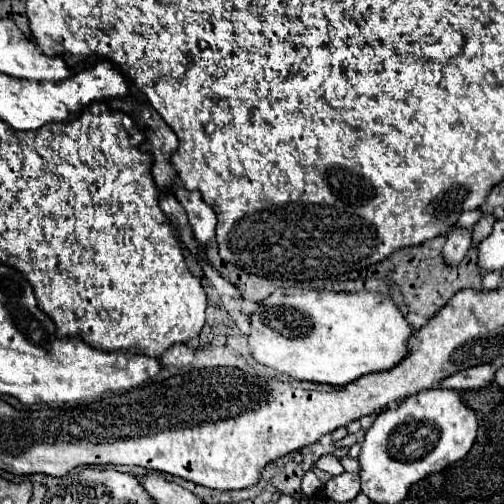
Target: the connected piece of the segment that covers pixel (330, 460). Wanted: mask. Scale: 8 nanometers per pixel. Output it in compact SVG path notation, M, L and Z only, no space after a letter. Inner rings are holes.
M332 455L322 456L314 465L315 468L326 471L332 476L337 476L345 472L340 464L340 460Z

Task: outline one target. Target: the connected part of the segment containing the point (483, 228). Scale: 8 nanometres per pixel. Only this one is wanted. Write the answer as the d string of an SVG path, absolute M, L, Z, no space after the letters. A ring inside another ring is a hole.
M490 214L490 216L482 216L476 224L474 224L474 244L482 240L482 236L488 236L490 234L490 228L492 224L496 222L496 216Z

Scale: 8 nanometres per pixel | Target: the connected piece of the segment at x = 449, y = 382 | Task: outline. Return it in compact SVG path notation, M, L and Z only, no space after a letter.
M480 364L462 372L456 372L440 382L442 388L456 388L456 390L478 390L494 380L496 364Z

